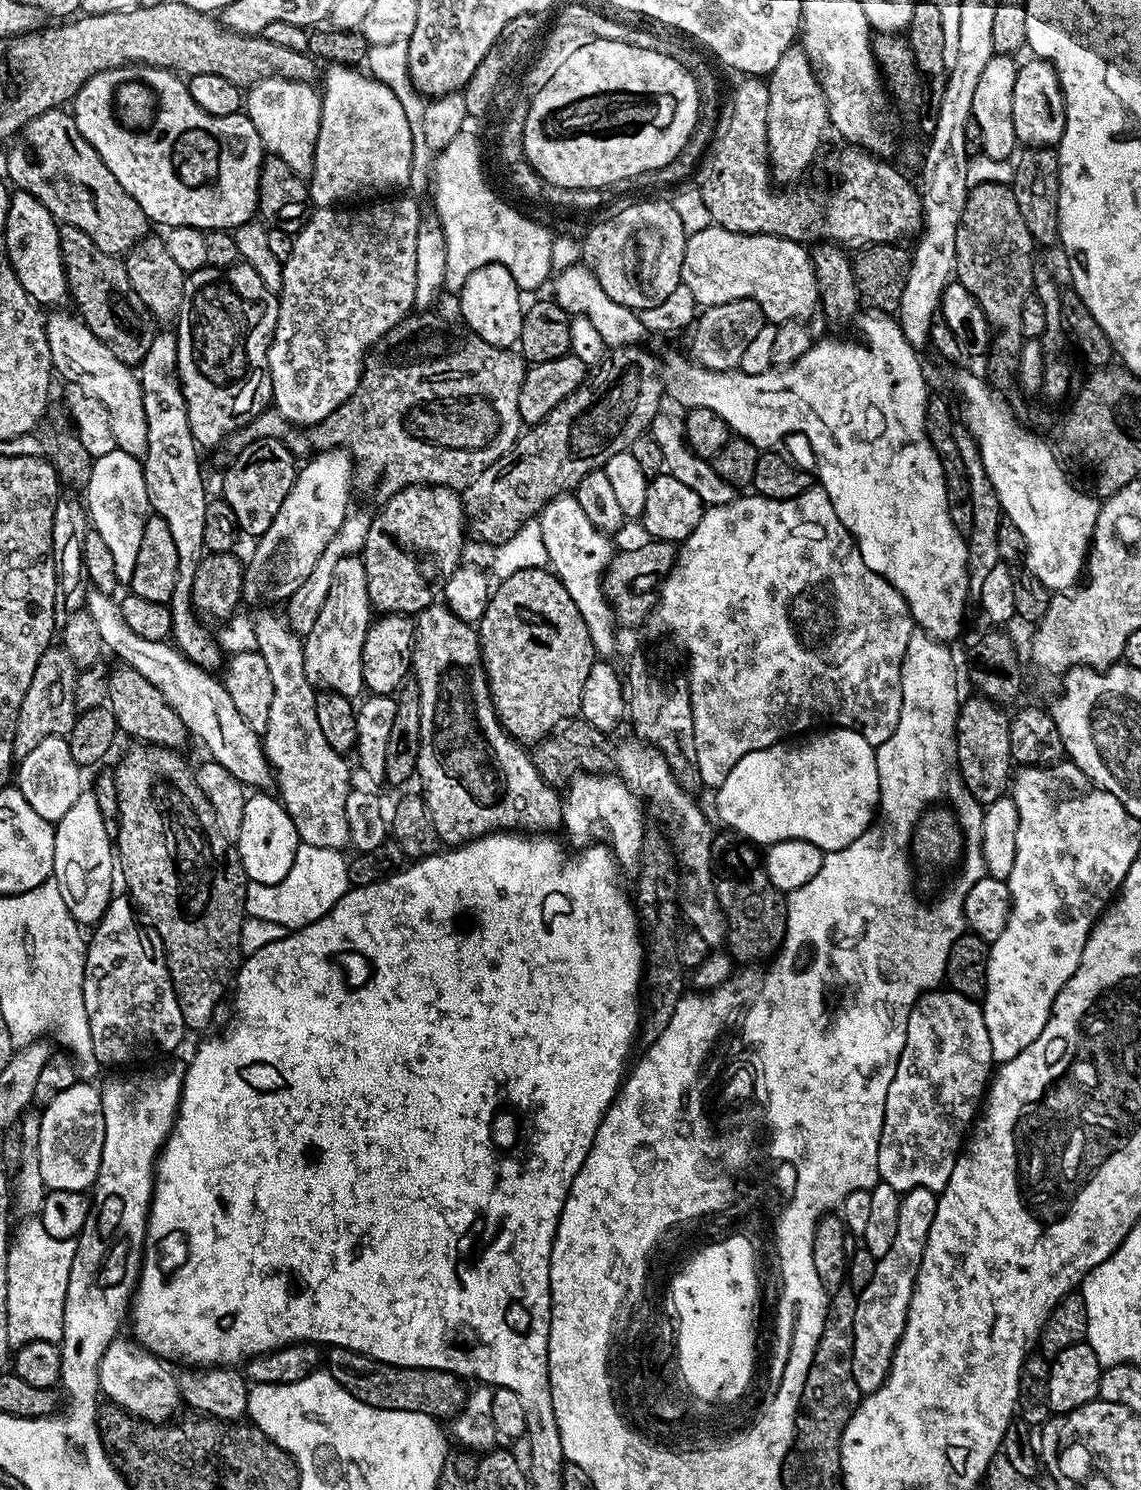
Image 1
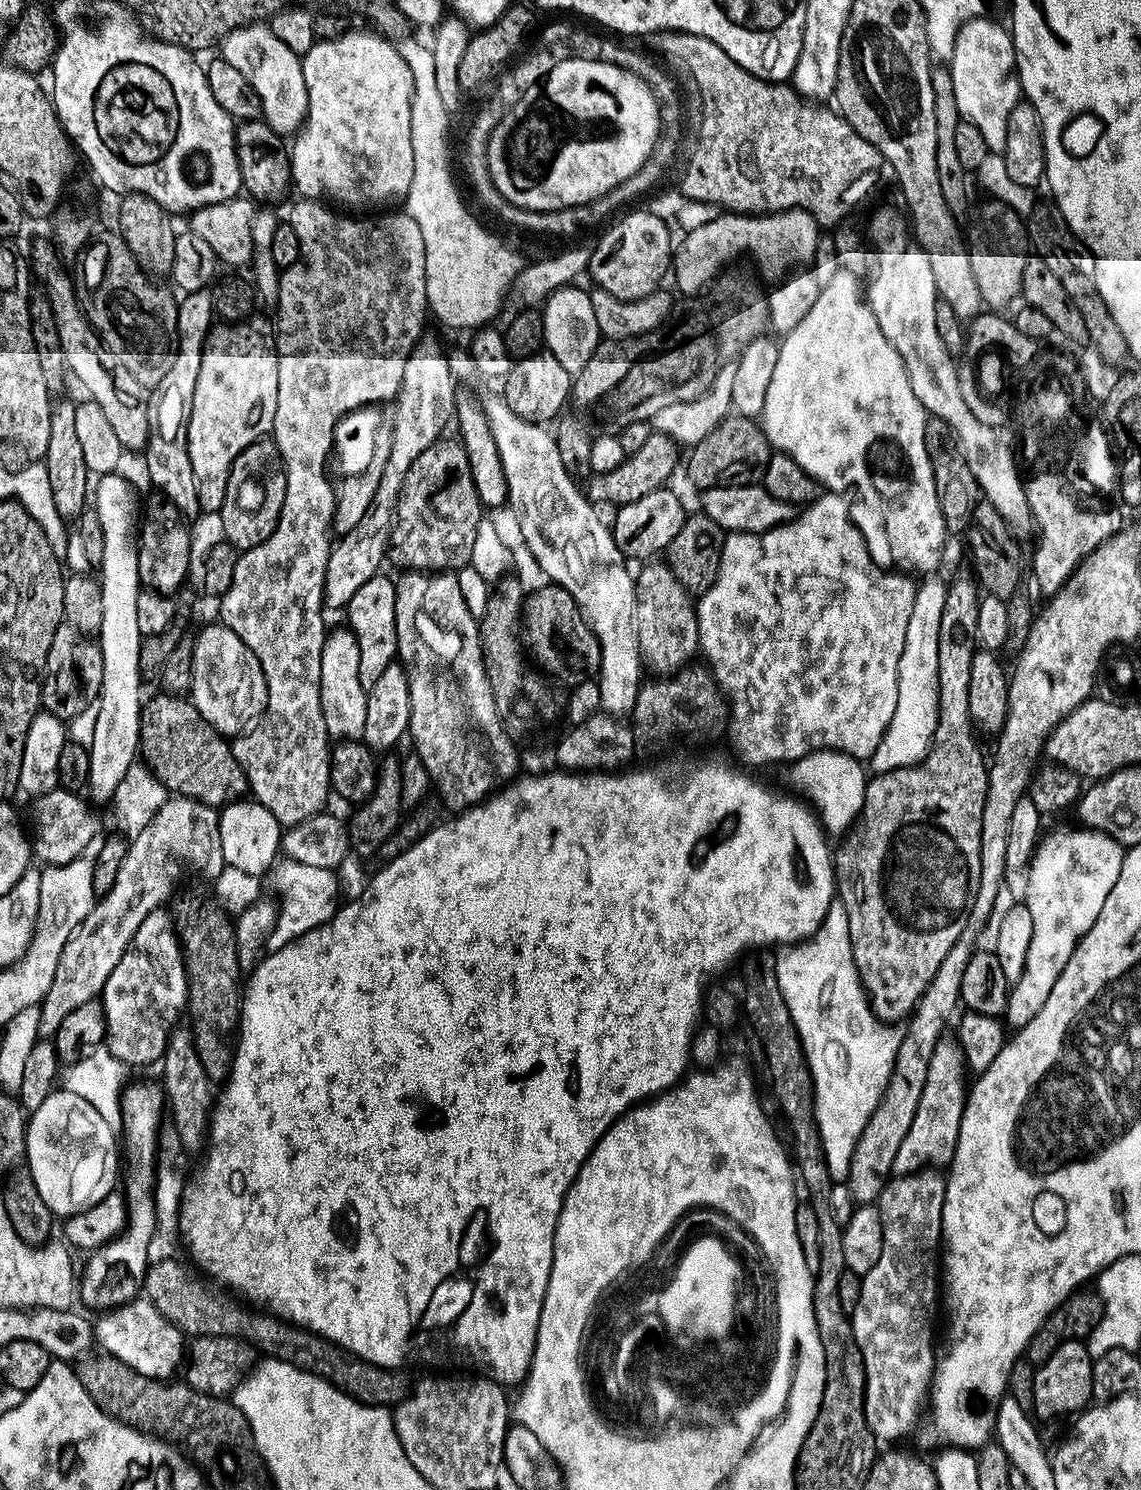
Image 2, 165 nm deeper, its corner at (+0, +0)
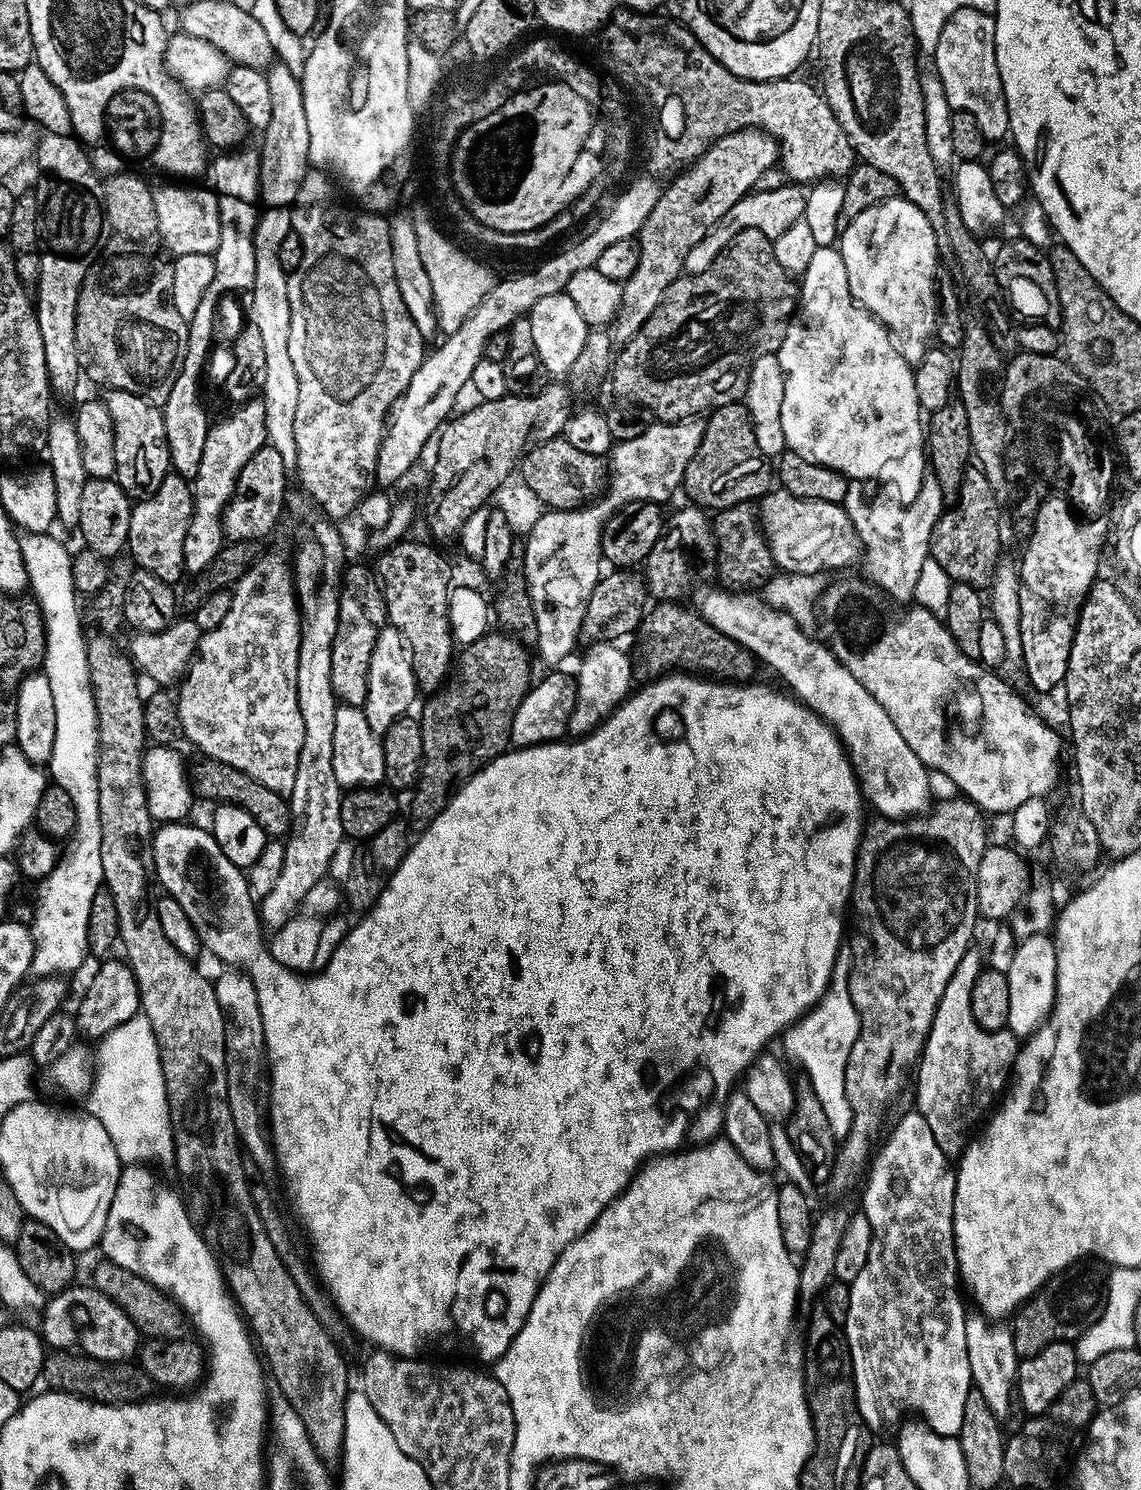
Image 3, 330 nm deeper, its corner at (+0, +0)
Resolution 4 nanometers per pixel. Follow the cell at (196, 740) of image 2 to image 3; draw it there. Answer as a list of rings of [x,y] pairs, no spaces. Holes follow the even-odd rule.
[[[204,758],[199,762],[201,764],[196,764],[193,768],[191,765],[190,768],[190,783],[199,799],[215,800],[220,804],[232,804],[246,810],[246,814],[250,814],[250,818],[254,818],[256,825],[263,830],[265,837],[284,838],[289,835],[294,817],[289,801],[281,793],[270,790],[270,786],[254,782],[254,778],[250,778],[245,772],[234,770],[216,760]]]

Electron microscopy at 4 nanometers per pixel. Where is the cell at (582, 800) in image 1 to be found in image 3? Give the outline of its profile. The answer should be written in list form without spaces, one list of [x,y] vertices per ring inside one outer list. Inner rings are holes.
[[[596,642],[591,645],[592,648],[589,650],[588,653],[584,656],[584,661],[580,664],[580,669],[577,670],[577,672],[574,672],[574,679],[576,682],[576,701],[574,702],[574,714],[570,714],[570,722],[568,723],[568,731],[567,735],[572,738],[579,738],[581,736],[589,736],[591,732],[597,728],[597,726],[602,723],[604,719],[606,719],[607,716],[612,715],[612,711],[621,704],[623,700],[627,700],[630,693],[633,691],[634,688],[634,681],[632,678],[632,658],[631,655],[627,651],[623,652],[622,649],[619,648],[619,643],[616,642]]]

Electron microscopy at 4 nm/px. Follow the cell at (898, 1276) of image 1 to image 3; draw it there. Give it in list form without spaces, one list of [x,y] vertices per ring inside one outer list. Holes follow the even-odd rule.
[[[910,1110],[909,1112],[897,1122],[888,1140],[886,1138],[883,1141],[885,1144],[881,1145],[875,1158],[871,1161],[866,1172],[866,1179],[862,1184],[862,1188],[864,1186],[862,1211],[872,1227],[870,1258],[866,1258],[866,1266],[862,1266],[862,1274],[858,1274],[858,1278],[852,1280],[850,1310],[846,1310],[846,1322],[842,1327],[844,1338],[848,1342],[848,1355],[852,1358],[852,1377],[856,1383],[856,1405],[860,1411],[860,1417],[873,1433],[874,1431],[880,1432],[883,1428],[893,1427],[892,1429],[895,1429],[905,1419],[904,1412],[912,1412],[908,1414],[915,1414],[938,1434],[959,1437],[962,1430],[962,1413],[966,1407],[966,1394],[974,1385],[970,1374],[970,1358],[966,1354],[968,1316],[966,1311],[964,1312],[965,1297],[962,1295],[962,1281],[954,1242],[953,1208],[956,1173],[953,1165],[950,1166],[949,1157],[942,1154],[942,1150],[939,1149],[938,1142],[935,1141],[934,1134],[931,1133],[930,1126],[926,1123],[926,1118],[923,1118],[918,1111]]]

